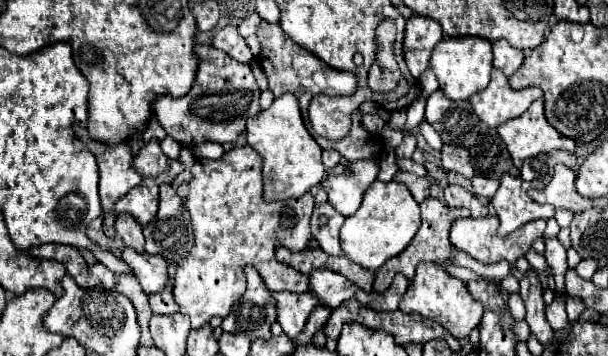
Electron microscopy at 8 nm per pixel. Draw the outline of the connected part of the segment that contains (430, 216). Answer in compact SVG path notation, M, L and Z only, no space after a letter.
M429 197L429 199L425 199L425 203L421 203L421 217L423 217L423 223L421 223L417 235L413 237L413 241L409 243L409 247L407 247L399 257L389 259L389 263L385 263L385 267L377 269L377 279L375 279L373 291L377 291L377 293L385 291L385 289L391 285L391 281L393 281L393 277L395 277L397 273L403 273L403 275L407 275L407 277L411 279L411 275L415 273L415 267L417 267L419 263L423 263L423 261L431 261L431 263L439 263L439 265L443 265L443 263L453 263L453 265L459 265L459 267L475 269L477 273L485 277L495 277L501 280L510 274L510 267L507 261L501 261L491 265L481 265L481 263L473 259L470 255L465 255L465 253L457 251L457 249L449 243L449 229L451 229L451 225L453 225L455 219L465 217L463 211L451 209L451 207L447 207L445 203L441 203L439 199Z

